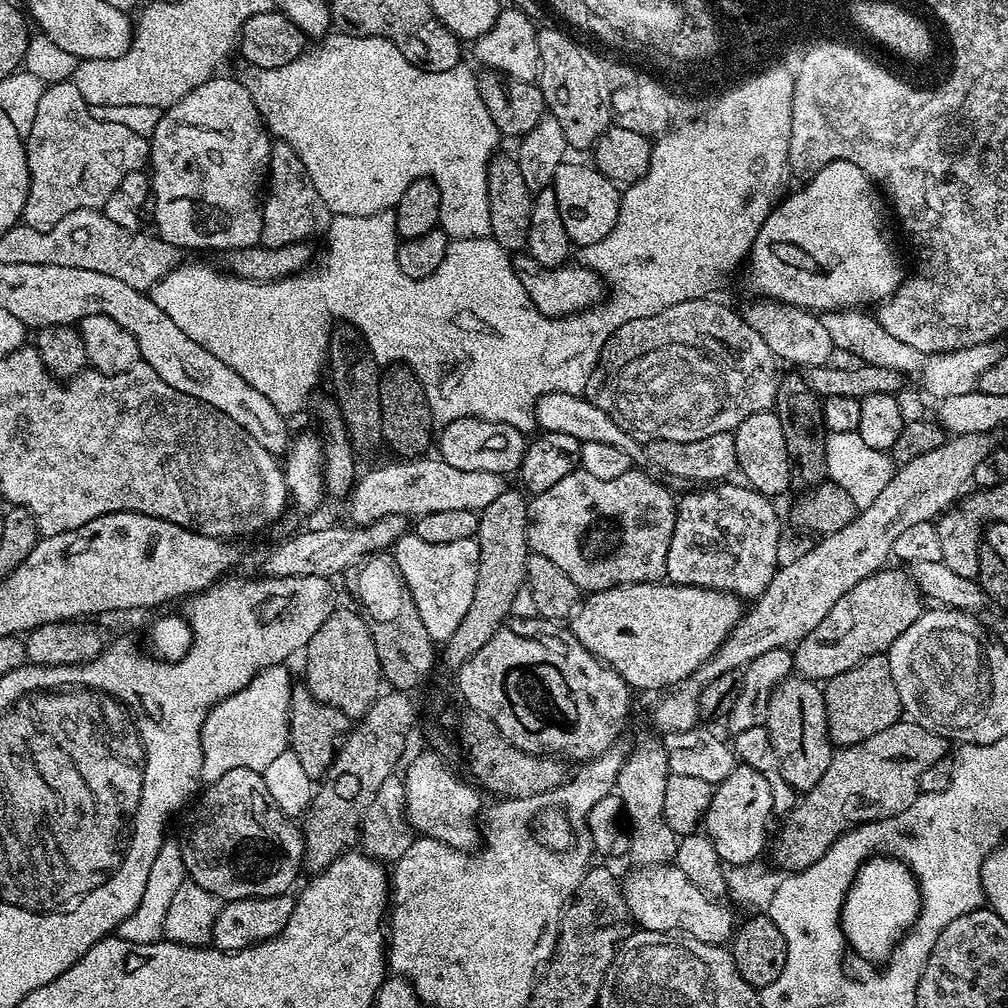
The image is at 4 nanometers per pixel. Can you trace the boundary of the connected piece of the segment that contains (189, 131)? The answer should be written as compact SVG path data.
M217 74L178 103L163 109L163 116L150 137L151 195L156 202L159 239L181 250L224 248L239 250L260 244L262 225L262 181L269 175L273 141L264 127L250 93L231 75Z

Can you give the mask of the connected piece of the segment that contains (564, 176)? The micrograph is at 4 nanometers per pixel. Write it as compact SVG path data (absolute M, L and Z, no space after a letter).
M565 162L561 164L558 173L562 223L566 225L566 234L576 246L602 242L602 238L606 238L606 234L610 234L610 230L614 230L620 209L622 192L616 181L610 179L606 174L602 174L600 169L591 163L588 164Z

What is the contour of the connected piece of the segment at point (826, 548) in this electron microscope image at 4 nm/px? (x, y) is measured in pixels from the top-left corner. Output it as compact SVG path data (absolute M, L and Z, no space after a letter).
M987 432L952 436L937 449L901 465L874 502L861 509L849 526L821 537L812 550L781 565L770 586L755 599L755 605L741 617L722 647L692 676L659 697L656 728L660 734L697 727L701 719L700 695L718 674L743 670L766 650L793 647L810 634L842 595L887 565L894 541L903 531L917 523L935 521L961 499L976 467L987 462L996 448L994 439L995 435Z

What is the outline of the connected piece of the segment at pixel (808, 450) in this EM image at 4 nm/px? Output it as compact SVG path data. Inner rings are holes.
M799 375L788 376L779 381L776 390L774 411L778 422L782 422L782 435L786 441L786 454L792 463L792 474L797 485L807 490L825 483L828 475L826 466L826 442L829 431L824 427L822 400L804 384Z

